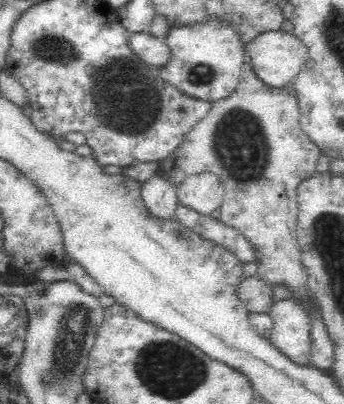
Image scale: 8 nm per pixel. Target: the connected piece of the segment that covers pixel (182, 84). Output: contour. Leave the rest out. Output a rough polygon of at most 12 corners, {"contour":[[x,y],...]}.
{"contour":[[229,24],[173,27],[161,77],[214,102],[241,81]]}

